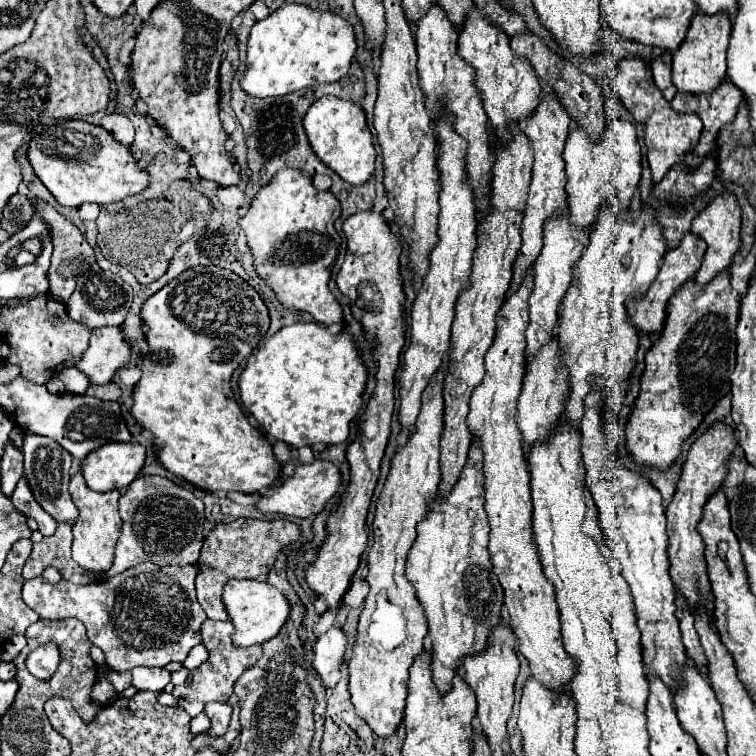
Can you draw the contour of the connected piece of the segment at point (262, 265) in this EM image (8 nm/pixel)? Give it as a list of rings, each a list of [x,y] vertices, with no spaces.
[[[286,168],[274,174],[270,184],[266,184],[250,204],[250,210],[240,220],[240,228],[246,230],[250,252],[254,254],[254,264],[258,274],[268,282],[270,288],[274,288],[280,304],[288,310],[306,310],[314,316],[320,324],[334,324],[342,322],[342,308],[334,294],[328,290],[330,282],[330,266],[334,264],[338,256],[338,242],[340,234],[334,228],[336,218],[340,216],[342,208],[338,198],[330,190],[318,190],[312,184],[312,178],[306,176],[300,170]]]

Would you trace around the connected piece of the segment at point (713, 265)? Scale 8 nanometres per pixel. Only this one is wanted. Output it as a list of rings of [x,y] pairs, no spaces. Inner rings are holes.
[[[720,194],[716,198],[712,198],[706,208],[702,208],[694,220],[692,220],[692,232],[700,238],[706,238],[706,254],[704,254],[704,262],[696,274],[698,282],[710,282],[718,272],[726,270],[732,264],[732,256],[736,254],[736,250],[740,248],[740,224],[742,224],[742,210],[738,206],[738,200],[734,194]]]

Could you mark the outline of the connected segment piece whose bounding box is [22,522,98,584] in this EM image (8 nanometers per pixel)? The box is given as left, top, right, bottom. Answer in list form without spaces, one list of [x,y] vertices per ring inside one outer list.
[[[58,522],[58,528],[52,536],[42,538],[42,542],[34,544],[32,554],[26,560],[26,566],[22,570],[22,576],[26,580],[30,580],[34,576],[40,576],[48,566],[58,568],[62,578],[72,582],[72,584],[94,584],[94,582],[98,582],[98,576],[82,570],[82,566],[78,566],[72,560],[70,524],[68,522]]]

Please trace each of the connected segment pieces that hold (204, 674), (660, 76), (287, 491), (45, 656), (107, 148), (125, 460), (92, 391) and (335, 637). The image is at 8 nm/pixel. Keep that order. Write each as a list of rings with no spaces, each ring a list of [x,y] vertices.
[[[206,620],[202,624],[202,642],[210,652],[210,658],[198,666],[196,670],[190,672],[186,684],[180,684],[174,688],[172,696],[178,700],[178,706],[184,708],[190,716],[198,716],[200,712],[204,712],[204,706],[208,702],[222,702],[232,706],[232,718],[230,718],[230,728],[224,736],[216,738],[216,736],[194,736],[194,750],[200,750],[204,746],[214,746],[216,750],[224,752],[230,748],[230,744],[234,742],[234,738],[240,734],[240,722],[238,722],[238,714],[240,714],[240,706],[236,702],[234,696],[234,684],[238,682],[238,678],[258,662],[258,658],[262,658],[262,646],[250,646],[250,648],[238,648],[232,644],[232,632],[234,632],[234,624],[230,622],[220,622],[220,620]]]
[[[662,52],[652,62],[652,74],[654,74],[654,82],[662,90],[664,98],[672,100],[676,94],[676,86],[672,82],[672,54],[670,52]]]
[[[314,460],[312,464],[300,464],[292,478],[288,478],[284,484],[272,488],[270,494],[262,494],[262,500],[258,508],[264,514],[286,514],[296,518],[312,518],[324,510],[328,500],[340,490],[342,476],[340,468],[332,464],[330,460]]]
[[[46,644],[28,656],[26,666],[32,676],[36,676],[40,680],[48,680],[54,674],[58,662],[60,662],[58,648],[54,644]]]
[[[68,120],[42,130],[30,140],[28,158],[44,186],[68,208],[80,208],[86,202],[108,206],[140,194],[150,184],[150,174],[138,164],[130,146],[118,142],[102,126],[84,120]]]
[[[110,442],[106,446],[100,446],[98,452],[90,452],[86,460],[82,460],[82,472],[88,482],[88,486],[96,492],[108,492],[114,488],[126,488],[132,480],[136,480],[144,468],[146,462],[146,448],[134,442]]]
[[[110,382],[110,384],[102,384],[102,386],[92,384],[92,386],[86,390],[86,394],[88,394],[88,396],[102,398],[102,400],[118,400],[118,398],[122,396],[122,390],[120,390],[114,382]]]
[[[344,624],[332,626],[326,634],[322,634],[314,646],[312,666],[322,676],[328,688],[334,688],[340,680],[340,666],[344,662],[344,652],[348,646],[348,634],[344,632]]]

